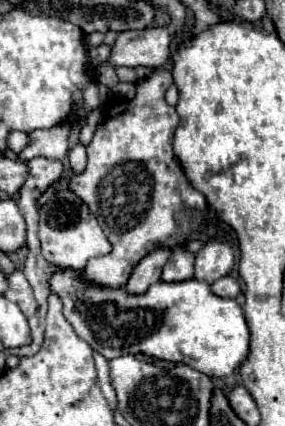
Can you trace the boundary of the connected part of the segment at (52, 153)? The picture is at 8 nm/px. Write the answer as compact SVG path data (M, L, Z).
M67 122L63 126L55 126L49 130L35 130L29 134L31 144L19 154L19 158L23 162L35 156L43 156L49 160L63 160L69 150L69 134L71 134L71 126Z

